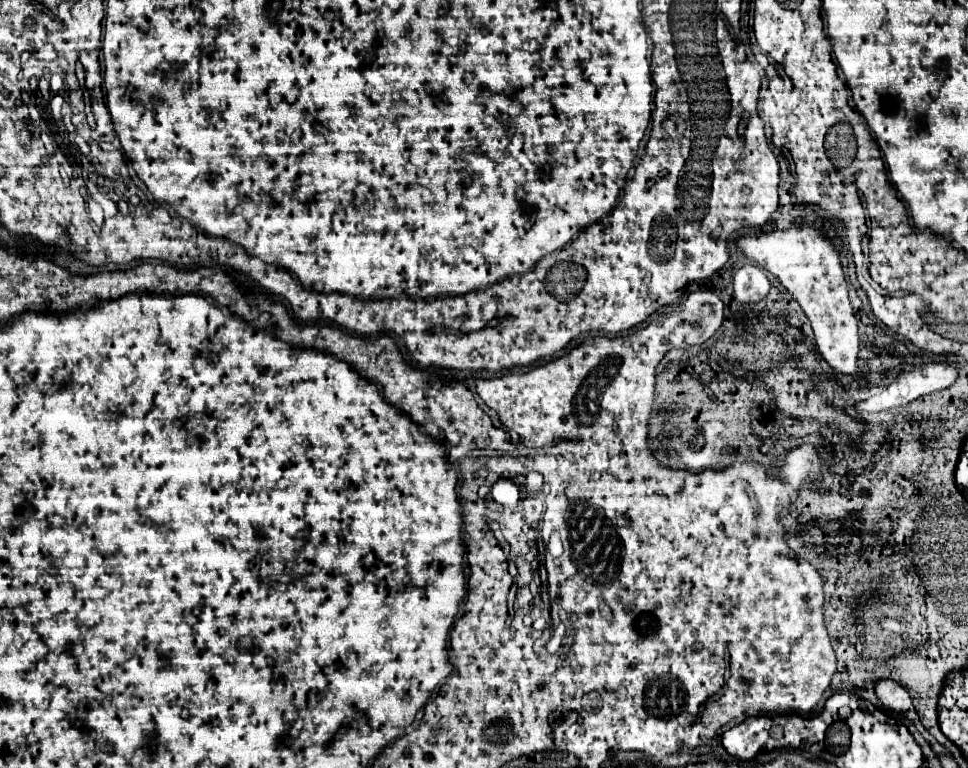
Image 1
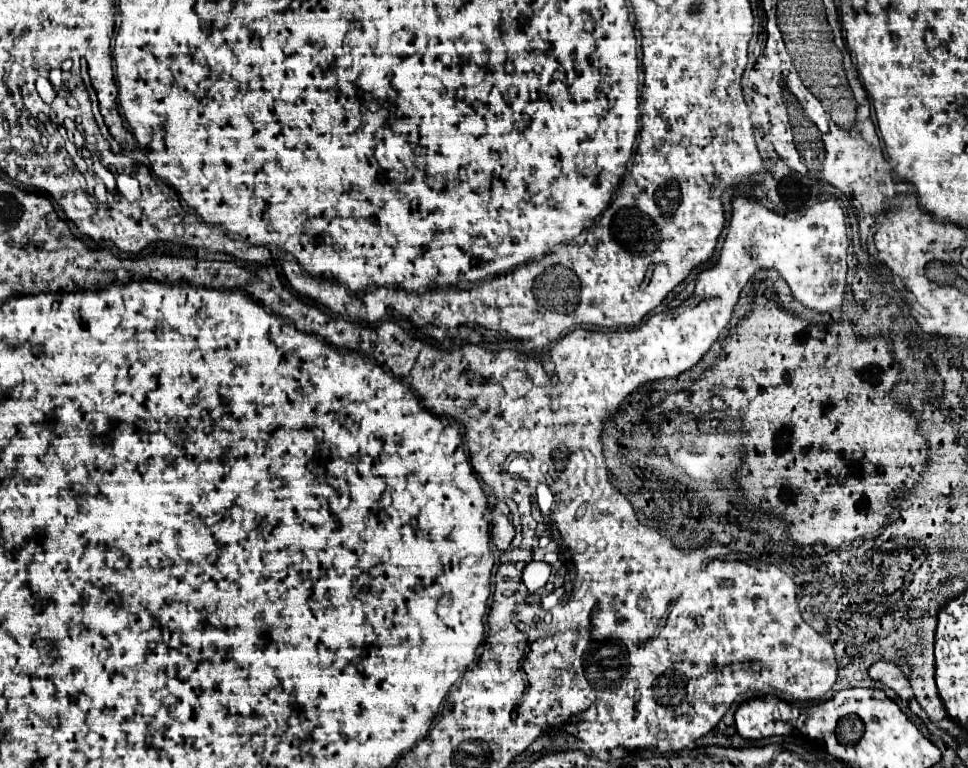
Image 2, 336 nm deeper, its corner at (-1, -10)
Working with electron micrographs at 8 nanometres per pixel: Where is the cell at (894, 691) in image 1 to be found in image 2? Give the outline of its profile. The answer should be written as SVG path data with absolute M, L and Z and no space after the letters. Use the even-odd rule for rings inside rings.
M877 661L869 667L869 677L873 681L879 681L883 685L887 685L889 689L893 689L901 701L909 703L913 699L913 691L911 685L907 681L907 677L899 671L899 667L895 663L885 663L885 661Z

